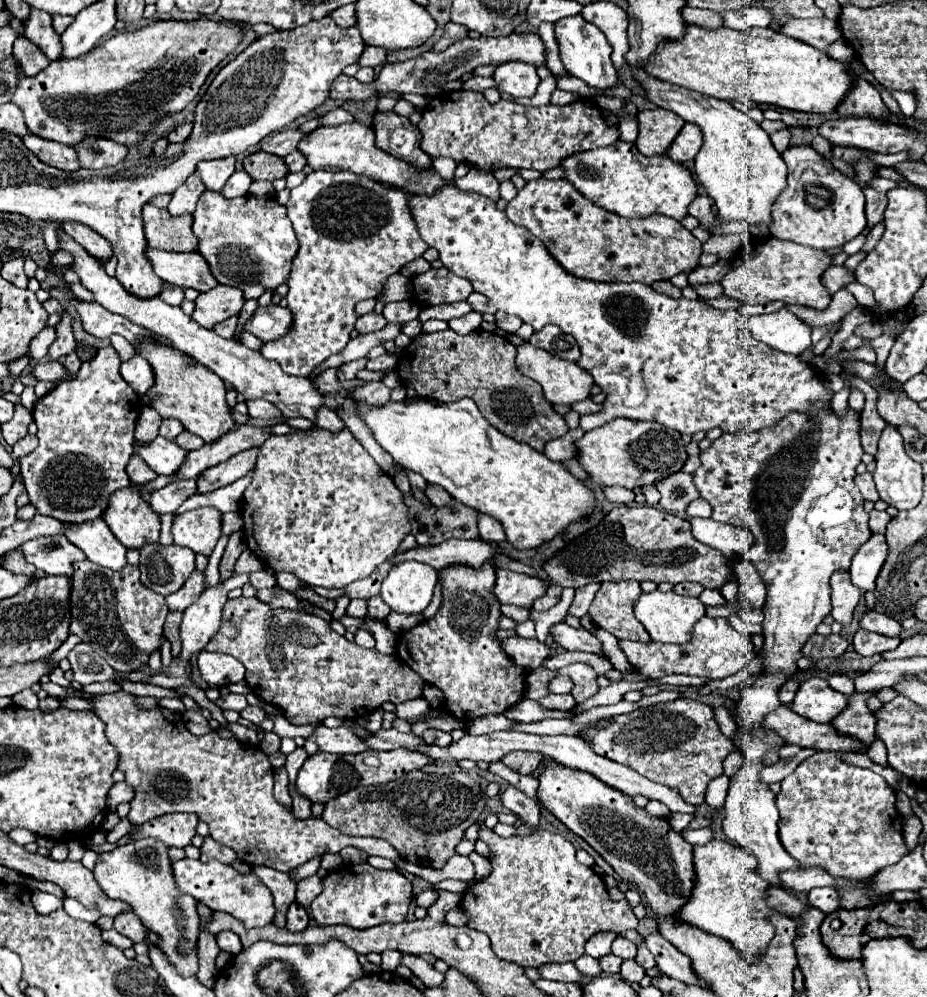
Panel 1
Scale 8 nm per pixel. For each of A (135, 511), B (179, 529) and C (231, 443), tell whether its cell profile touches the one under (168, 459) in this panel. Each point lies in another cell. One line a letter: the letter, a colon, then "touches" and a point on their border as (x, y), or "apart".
A: apart
B: apart
C: touches (178, 470)

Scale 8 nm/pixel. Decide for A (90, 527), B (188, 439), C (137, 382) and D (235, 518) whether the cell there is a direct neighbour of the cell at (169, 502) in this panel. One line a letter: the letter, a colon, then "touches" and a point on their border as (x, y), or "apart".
A: apart
B: apart
C: apart
D: apart

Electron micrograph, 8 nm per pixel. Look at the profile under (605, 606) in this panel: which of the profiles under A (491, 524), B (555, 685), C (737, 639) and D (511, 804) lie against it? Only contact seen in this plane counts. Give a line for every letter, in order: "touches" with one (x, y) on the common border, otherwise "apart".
A: apart
B: apart
C: touches (634, 640)
D: apart

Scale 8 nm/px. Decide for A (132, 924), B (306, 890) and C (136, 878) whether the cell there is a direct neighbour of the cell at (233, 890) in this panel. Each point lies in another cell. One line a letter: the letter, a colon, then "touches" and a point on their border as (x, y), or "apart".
A: apart
B: apart
C: touches (178, 886)

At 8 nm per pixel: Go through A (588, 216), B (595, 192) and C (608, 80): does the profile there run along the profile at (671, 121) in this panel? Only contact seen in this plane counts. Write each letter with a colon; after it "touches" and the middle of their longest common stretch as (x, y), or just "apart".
A: apart
B: touches (646, 155)
C: apart

